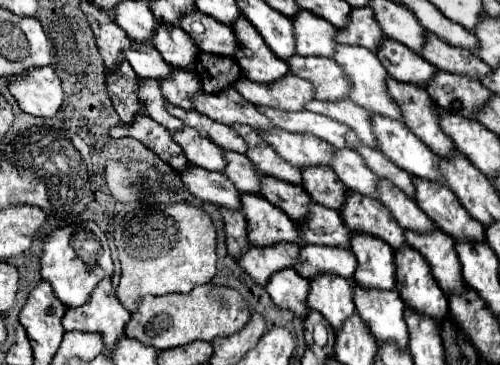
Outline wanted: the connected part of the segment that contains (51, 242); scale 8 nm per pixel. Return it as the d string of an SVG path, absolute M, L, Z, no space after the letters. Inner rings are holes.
M82 222L76 226L64 226L54 230L44 242L44 254L40 262L42 262L42 278L50 282L54 296L66 308L80 308L82 304L86 304L94 288L106 276L112 276L108 238L94 222Z

